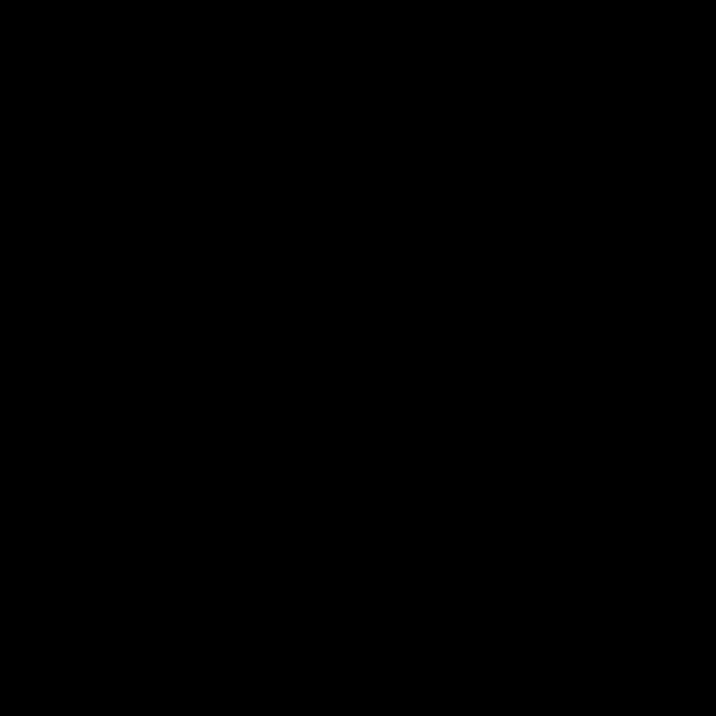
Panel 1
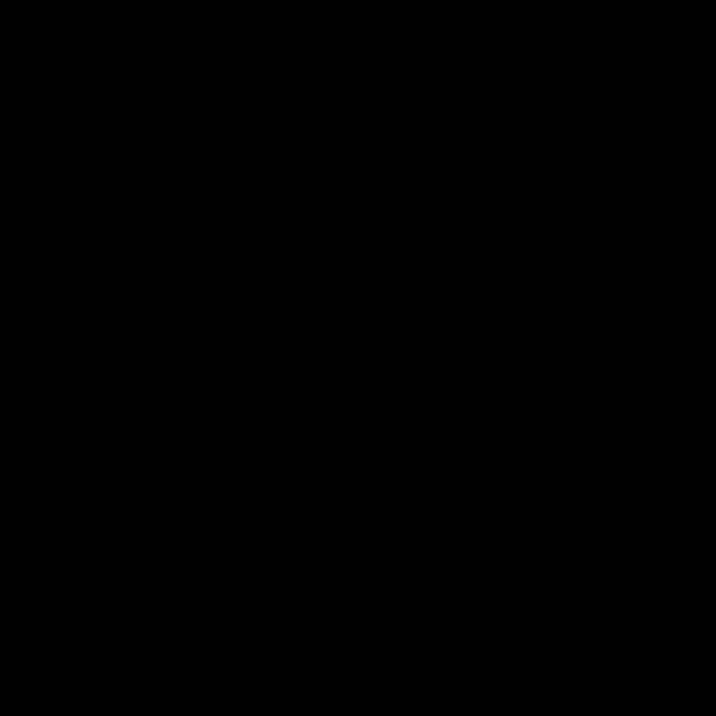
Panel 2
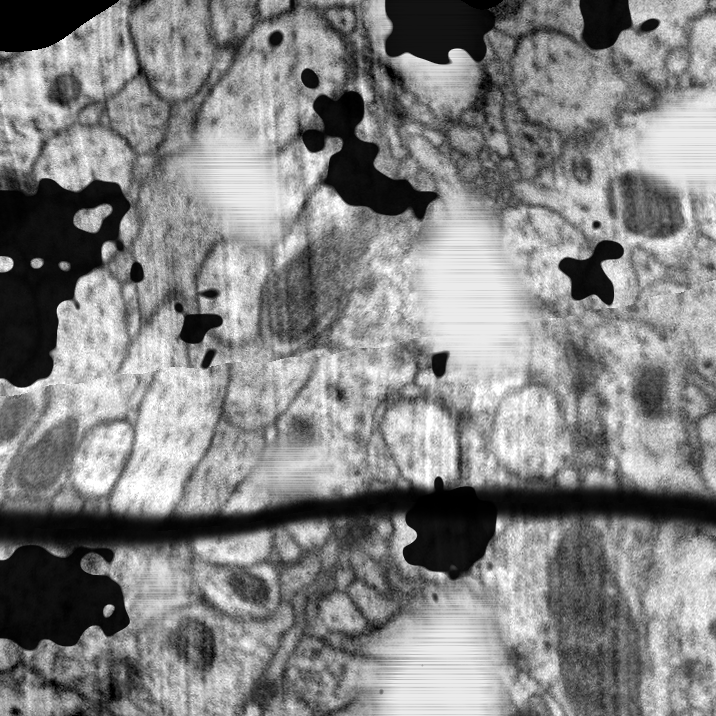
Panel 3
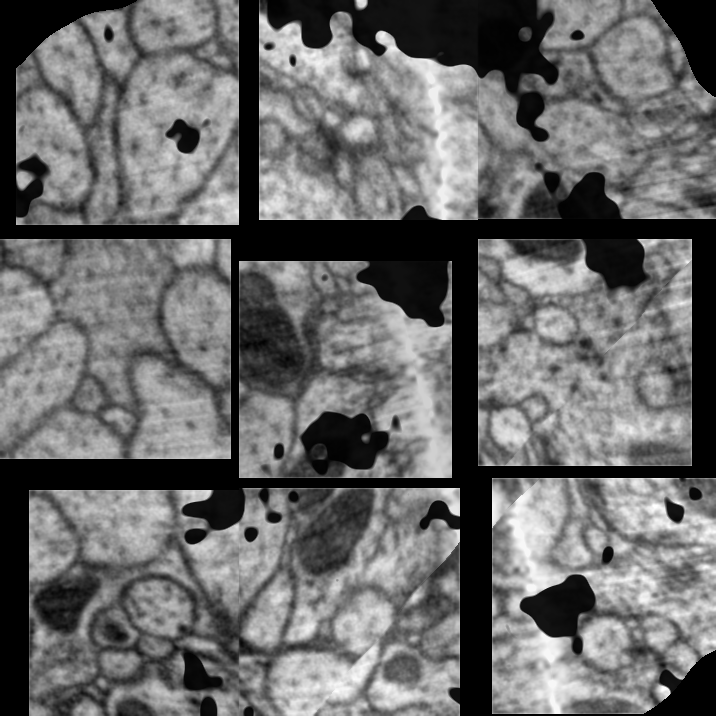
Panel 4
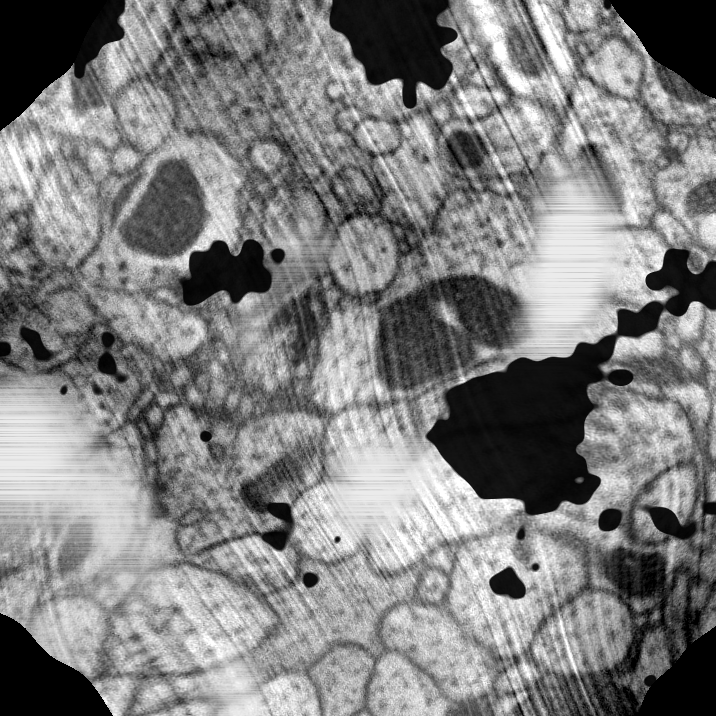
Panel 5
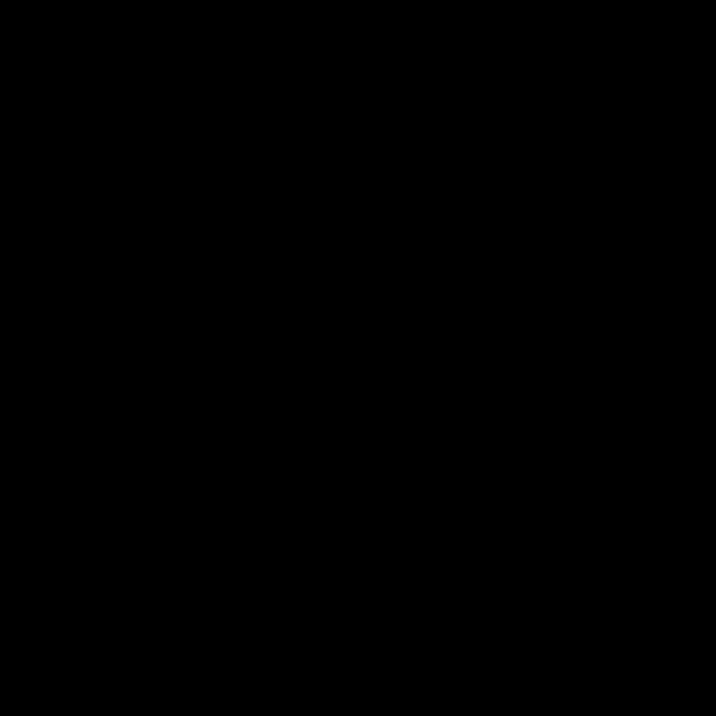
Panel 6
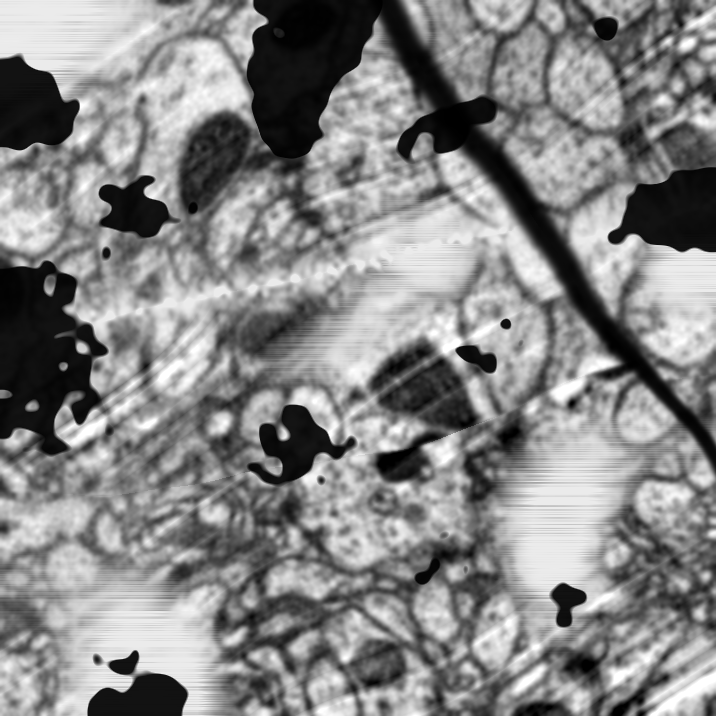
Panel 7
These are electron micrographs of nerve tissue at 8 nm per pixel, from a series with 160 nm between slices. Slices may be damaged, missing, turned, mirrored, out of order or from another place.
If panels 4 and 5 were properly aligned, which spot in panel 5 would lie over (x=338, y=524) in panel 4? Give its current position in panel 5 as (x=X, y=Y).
(x=485, y=309)

